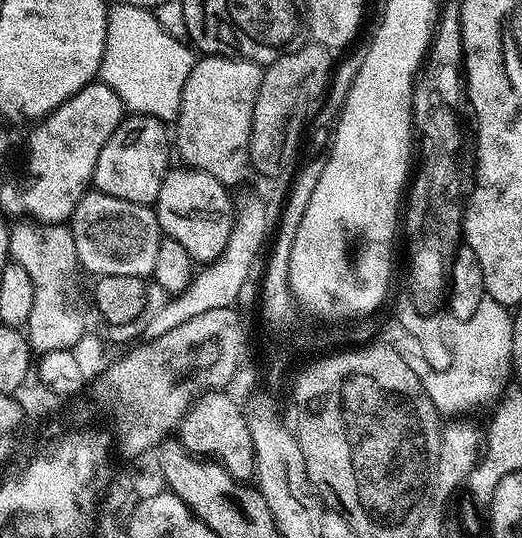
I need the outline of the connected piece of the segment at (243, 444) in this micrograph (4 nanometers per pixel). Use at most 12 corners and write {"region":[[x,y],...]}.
{"region":[[230,394],[201,397],[180,446],[217,460],[236,481],[254,476],[255,448]]}

